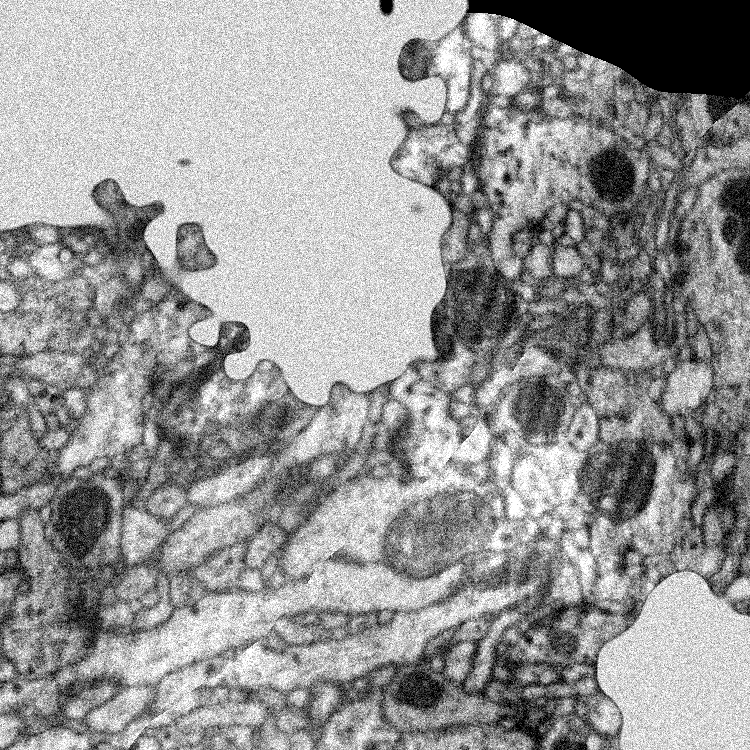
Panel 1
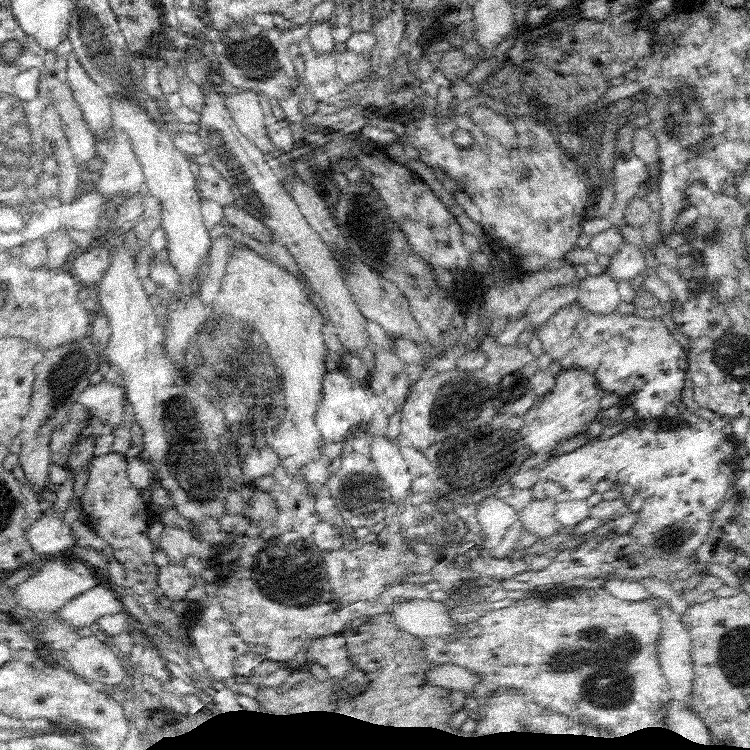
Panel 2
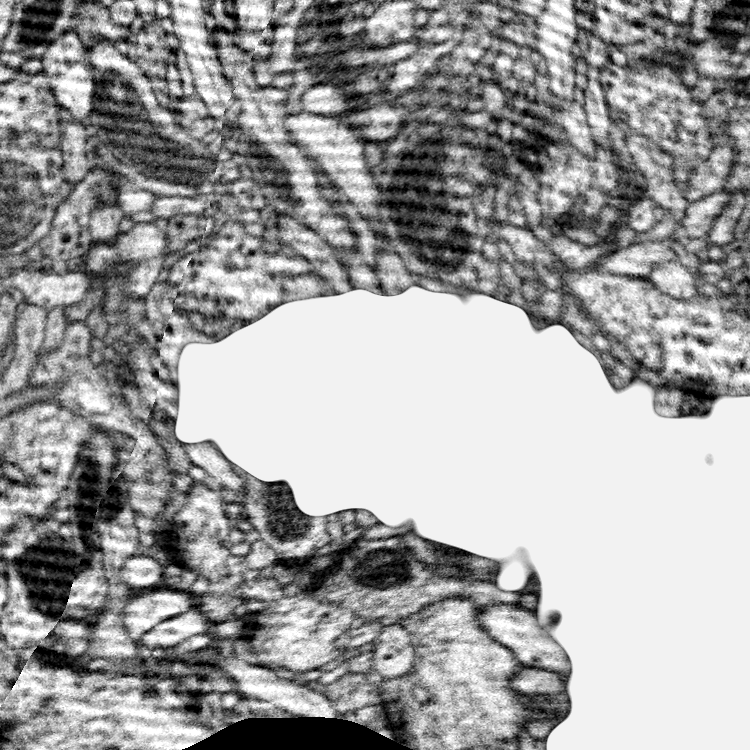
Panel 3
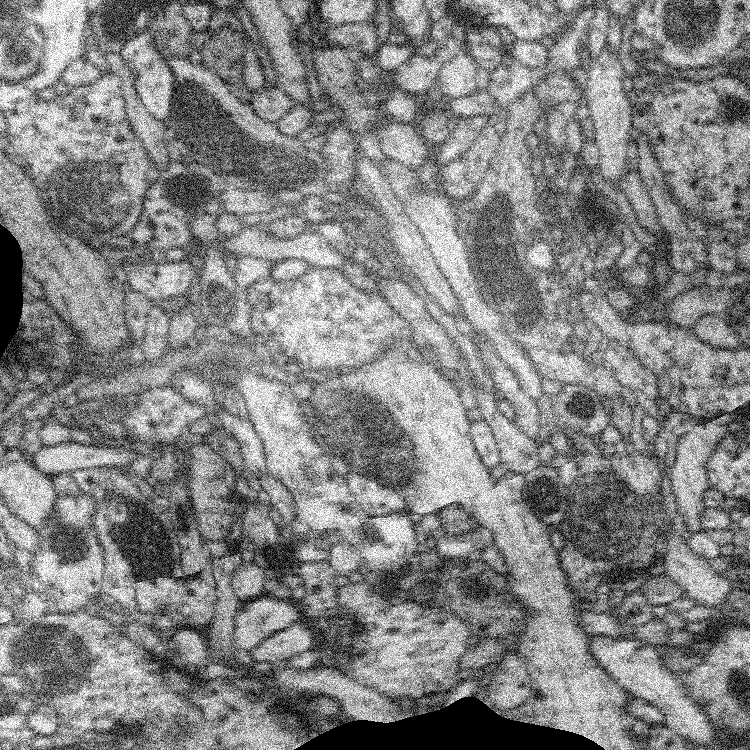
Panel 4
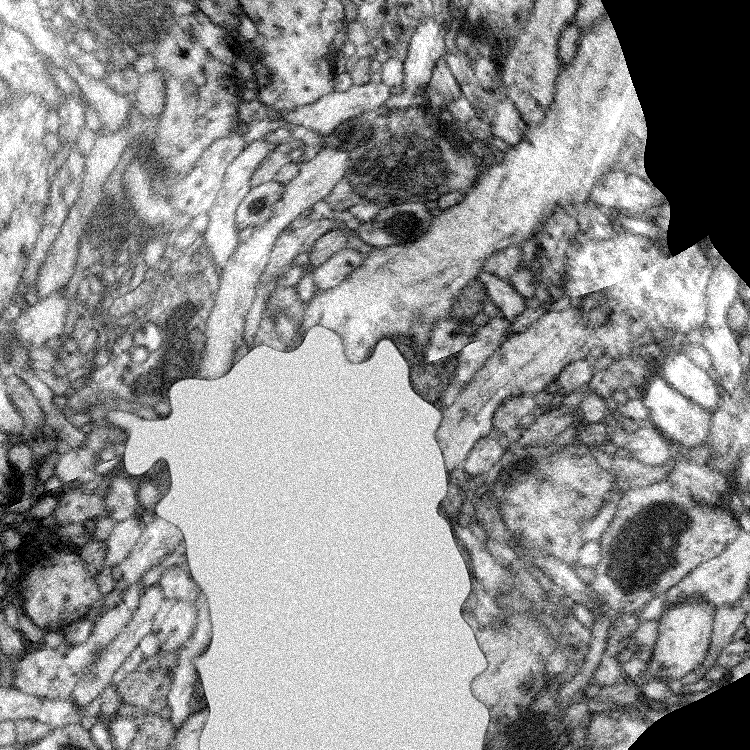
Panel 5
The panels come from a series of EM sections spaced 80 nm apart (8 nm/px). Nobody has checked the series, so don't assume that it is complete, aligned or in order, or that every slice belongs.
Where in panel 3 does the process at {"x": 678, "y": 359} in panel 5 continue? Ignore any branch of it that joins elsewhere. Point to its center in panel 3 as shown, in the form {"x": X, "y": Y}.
{"x": 172, "y": 633}

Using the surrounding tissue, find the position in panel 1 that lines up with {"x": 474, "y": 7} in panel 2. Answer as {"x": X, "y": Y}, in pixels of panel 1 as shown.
{"x": 52, "y": 280}

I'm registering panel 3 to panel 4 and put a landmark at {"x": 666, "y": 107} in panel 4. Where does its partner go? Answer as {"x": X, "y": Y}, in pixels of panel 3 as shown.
{"x": 612, "y": 69}

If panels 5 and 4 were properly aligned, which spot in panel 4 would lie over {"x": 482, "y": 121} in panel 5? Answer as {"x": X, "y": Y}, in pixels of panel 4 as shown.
{"x": 621, "y": 605}

